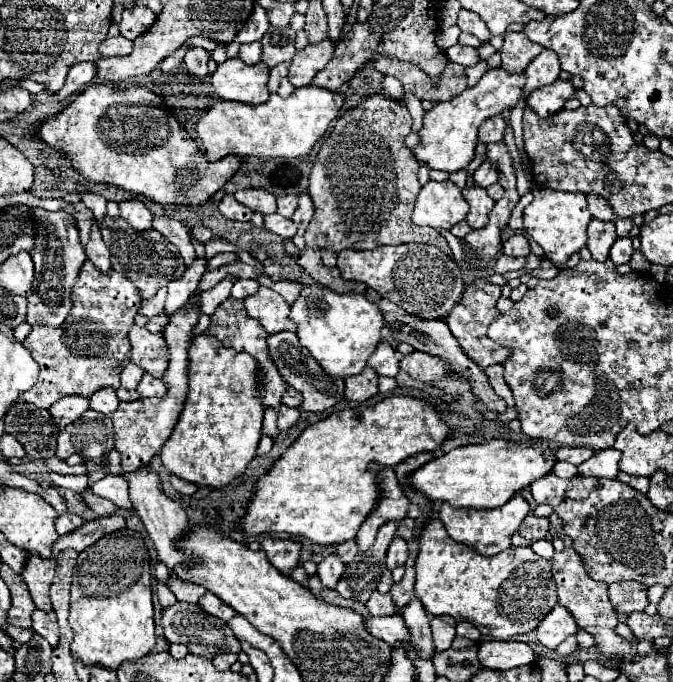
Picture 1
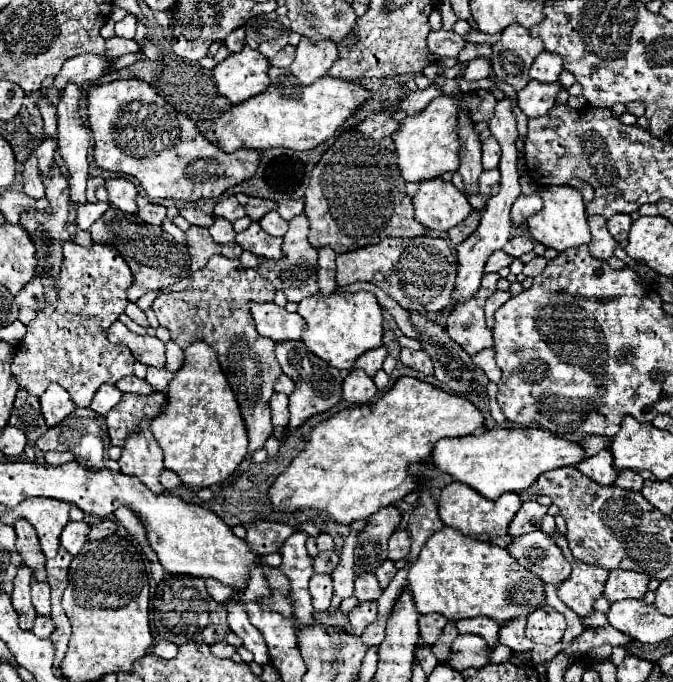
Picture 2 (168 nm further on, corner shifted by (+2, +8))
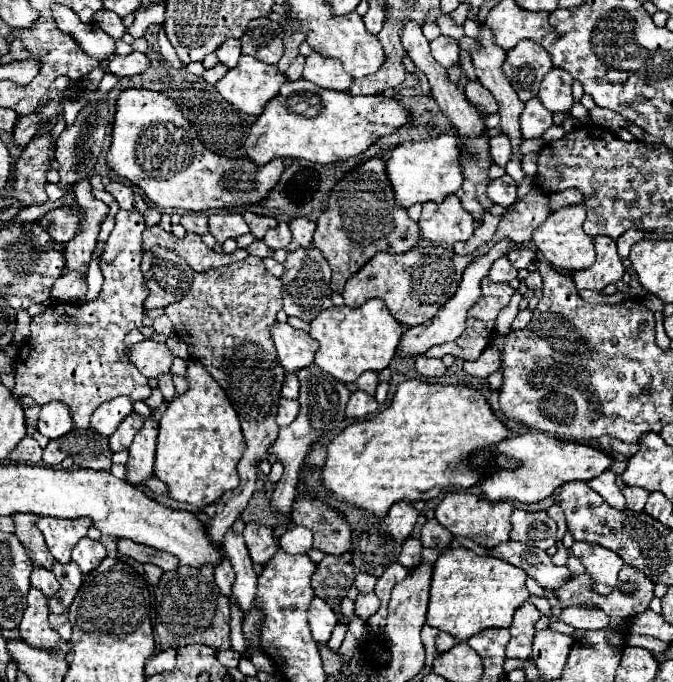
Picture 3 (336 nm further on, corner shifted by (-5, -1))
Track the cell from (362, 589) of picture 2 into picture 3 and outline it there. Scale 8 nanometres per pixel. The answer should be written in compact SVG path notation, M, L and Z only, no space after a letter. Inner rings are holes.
M358 573L356 575L356 587L362 595L366 593L372 593L374 587L376 587L376 577L374 575L368 575L368 573Z

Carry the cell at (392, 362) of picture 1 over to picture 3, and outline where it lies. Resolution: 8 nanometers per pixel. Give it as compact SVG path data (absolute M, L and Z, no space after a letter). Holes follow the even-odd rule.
M366 371L366 373L362 373L354 383L350 383L348 387L350 387L350 391L356 391L356 387L358 387L358 389L362 389L362 391L374 395L378 383L380 383L378 373L376 373L376 371Z

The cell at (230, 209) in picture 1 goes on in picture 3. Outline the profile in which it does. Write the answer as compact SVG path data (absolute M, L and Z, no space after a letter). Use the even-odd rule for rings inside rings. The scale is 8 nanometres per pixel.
M228 213L228 215L210 215L210 233L218 243L224 243L228 237L240 237L244 233L250 233L248 223L240 213Z

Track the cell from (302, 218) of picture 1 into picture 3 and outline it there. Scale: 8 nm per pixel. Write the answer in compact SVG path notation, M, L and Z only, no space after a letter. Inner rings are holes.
M298 247L296 251L290 251L286 261L284 261L284 275L282 279L282 295L284 295L284 311L288 315L300 317L304 321L312 321L320 311L332 307L330 295L330 267L322 255L320 249L316 247Z

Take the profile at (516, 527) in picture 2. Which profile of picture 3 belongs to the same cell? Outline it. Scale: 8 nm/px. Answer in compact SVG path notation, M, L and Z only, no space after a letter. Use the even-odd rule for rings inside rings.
M516 509L510 521L514 525L510 533L512 541L522 541L542 549L548 549L556 543L556 521L546 511L530 513Z

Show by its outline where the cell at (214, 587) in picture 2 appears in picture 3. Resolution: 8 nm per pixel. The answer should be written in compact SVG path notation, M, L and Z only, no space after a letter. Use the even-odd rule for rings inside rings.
M224 559L224 561L216 567L214 579L216 579L216 585L218 585L220 593L226 595L226 597L230 597L230 595L232 595L232 585L234 585L234 569L232 569L232 565L230 565L228 559Z

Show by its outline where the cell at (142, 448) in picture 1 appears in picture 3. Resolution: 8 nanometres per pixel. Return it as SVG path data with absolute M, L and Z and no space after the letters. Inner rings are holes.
M130 413L130 415L118 425L118 429L110 435L110 439L108 439L110 449L112 449L112 451L124 451L124 449L128 449L130 443L132 443L132 439L134 439L134 435L136 435L136 433L140 431L140 427L142 427L142 421L146 421L142 415Z

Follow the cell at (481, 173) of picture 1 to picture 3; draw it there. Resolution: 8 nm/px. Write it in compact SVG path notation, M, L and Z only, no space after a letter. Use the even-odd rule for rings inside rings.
M496 135L490 139L490 155L492 155L492 161L498 165L498 167L506 167L506 163L510 161L512 157L512 151L510 151L510 141L506 139L506 135Z

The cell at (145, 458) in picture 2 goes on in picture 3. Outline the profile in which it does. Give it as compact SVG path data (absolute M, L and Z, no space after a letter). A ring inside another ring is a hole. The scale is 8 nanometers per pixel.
M166 401L152 411L152 415L144 421L142 429L136 433L126 463L126 481L140 487L146 485L148 479L154 477L154 461L156 461L156 435L160 415L166 411Z

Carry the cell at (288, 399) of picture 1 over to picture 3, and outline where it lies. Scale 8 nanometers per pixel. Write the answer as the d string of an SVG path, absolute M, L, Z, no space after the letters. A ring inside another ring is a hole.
M292 375L292 377L288 377L286 381L284 381L284 385L282 385L282 397L284 399L298 399L298 379L296 379L296 375Z

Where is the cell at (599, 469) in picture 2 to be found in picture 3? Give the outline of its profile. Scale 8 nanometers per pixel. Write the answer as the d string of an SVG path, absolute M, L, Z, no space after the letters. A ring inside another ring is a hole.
M606 469L598 477L590 479L588 487L592 487L596 493L600 493L608 505L612 505L616 509L626 509L626 501L622 499L622 491L616 485L616 473L612 469Z

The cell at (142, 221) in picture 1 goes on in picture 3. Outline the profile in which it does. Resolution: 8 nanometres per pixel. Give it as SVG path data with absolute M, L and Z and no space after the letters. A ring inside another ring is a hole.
M108 181L104 187L118 201L120 209L126 209L126 211L134 209L134 193L132 193L132 189L128 185L118 183L118 181Z

